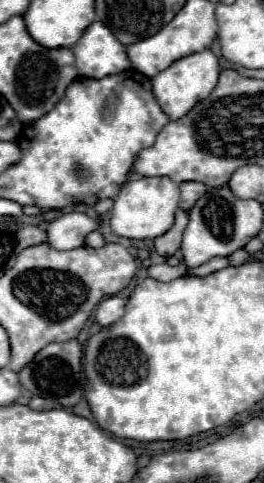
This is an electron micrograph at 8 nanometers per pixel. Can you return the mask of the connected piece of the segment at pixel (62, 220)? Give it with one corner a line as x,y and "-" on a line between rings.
84,212
62,214
46,228
46,244
54,250
74,250
84,246
84,238
96,230
96,220

